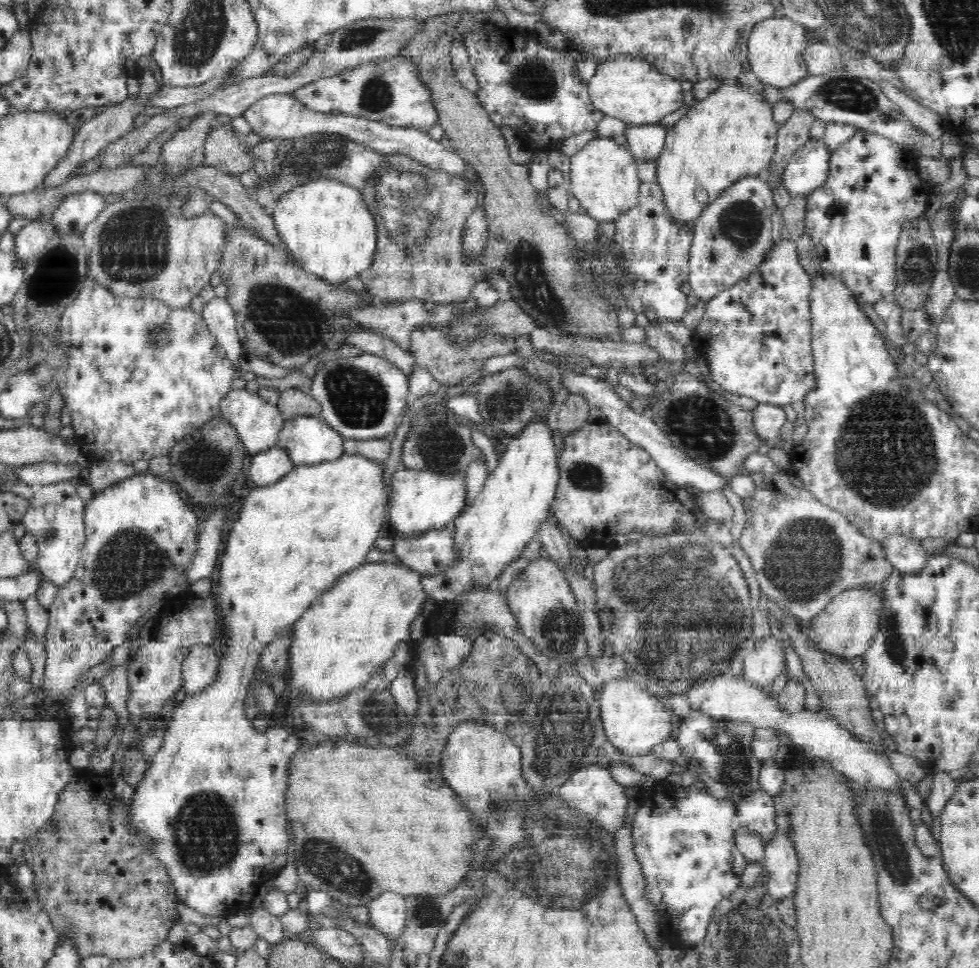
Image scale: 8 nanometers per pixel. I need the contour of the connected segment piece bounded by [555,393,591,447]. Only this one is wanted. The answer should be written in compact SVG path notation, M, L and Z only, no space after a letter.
M570 393L566 402L560 405L558 410L558 428L555 430L555 440L559 447L563 440L580 427L588 424L590 416L590 406L587 399L579 394Z

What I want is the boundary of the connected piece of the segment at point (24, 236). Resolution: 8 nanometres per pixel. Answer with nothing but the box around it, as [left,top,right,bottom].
[15,220,55,262]

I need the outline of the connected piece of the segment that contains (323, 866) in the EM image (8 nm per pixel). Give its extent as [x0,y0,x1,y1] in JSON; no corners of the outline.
[284,736,478,904]

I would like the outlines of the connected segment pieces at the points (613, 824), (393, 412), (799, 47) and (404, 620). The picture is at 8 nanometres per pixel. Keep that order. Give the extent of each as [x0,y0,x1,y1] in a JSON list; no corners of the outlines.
[[558,762,627,832],[311,354,407,437],[747,14,809,86],[289,561,426,698]]

